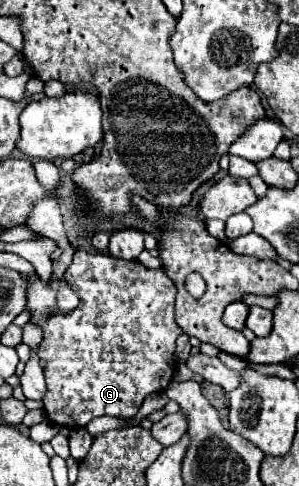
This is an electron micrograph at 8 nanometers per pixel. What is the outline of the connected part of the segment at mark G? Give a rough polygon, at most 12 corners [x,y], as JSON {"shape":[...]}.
{"shape":[[77,251],[27,277],[55,425],[131,419],[175,373],[163,269]]}

